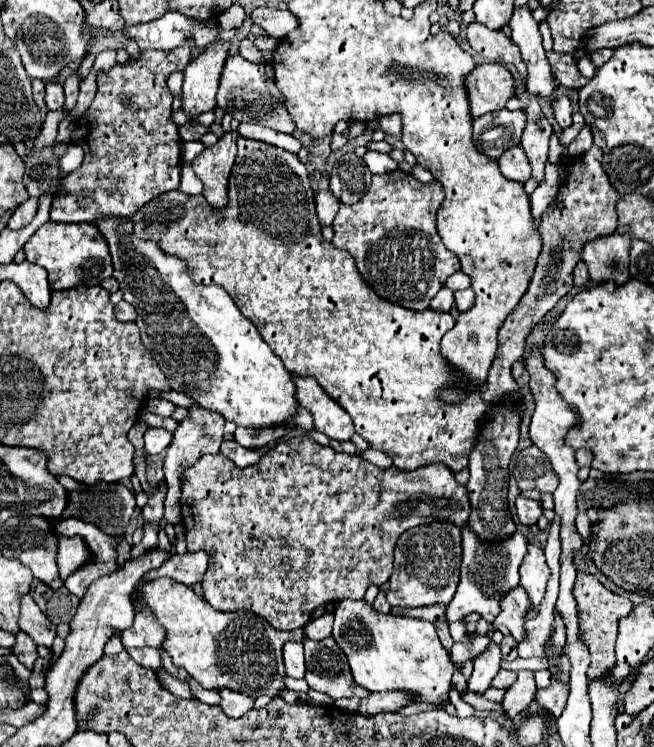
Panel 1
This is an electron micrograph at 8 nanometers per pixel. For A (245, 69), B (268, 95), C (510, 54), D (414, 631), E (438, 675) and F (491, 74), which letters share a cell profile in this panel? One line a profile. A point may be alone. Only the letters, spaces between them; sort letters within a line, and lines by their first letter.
A B
C
D E
F

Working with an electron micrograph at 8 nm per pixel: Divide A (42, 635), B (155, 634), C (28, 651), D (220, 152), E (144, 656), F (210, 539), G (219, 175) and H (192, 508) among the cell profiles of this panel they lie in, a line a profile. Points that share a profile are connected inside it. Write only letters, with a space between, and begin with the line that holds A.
A
B
C
D G
E
F H

